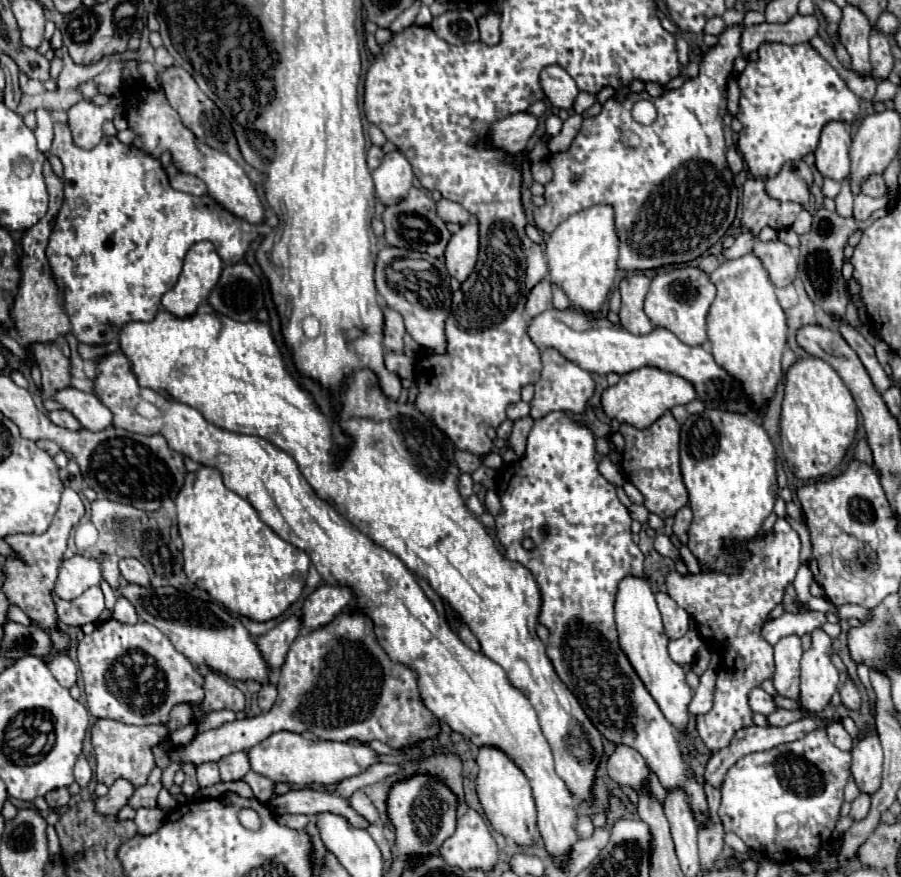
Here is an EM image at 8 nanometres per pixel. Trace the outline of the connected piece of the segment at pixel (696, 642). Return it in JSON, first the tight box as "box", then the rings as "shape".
{"box":[669,631,701,665],"shape":[[[687,631],[681,639],[669,641],[669,655],[675,663],[685,665],[685,663],[693,663],[697,649],[701,647],[701,639],[697,635],[697,631]]]}

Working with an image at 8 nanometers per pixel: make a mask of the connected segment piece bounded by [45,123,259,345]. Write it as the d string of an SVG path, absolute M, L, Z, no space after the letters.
M55 123L53 129L55 139L51 155L57 155L65 169L65 201L45 255L49 257L49 267L53 269L57 287L61 289L63 305L79 343L105 345L117 339L117 333L125 323L151 321L161 309L163 293L167 293L179 279L185 253L197 241L211 241L225 265L245 259L249 245L259 235L257 227L229 213L209 195L193 197L189 193L175 191L169 185L159 159L135 149L133 145L121 143L117 137L103 137L97 147L81 149L73 141L69 123Z

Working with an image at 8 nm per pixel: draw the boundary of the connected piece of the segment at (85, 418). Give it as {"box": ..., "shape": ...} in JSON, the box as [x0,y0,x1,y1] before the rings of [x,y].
{"box":[55,387,113,431],"shape":[[[67,387],[59,391],[55,399],[79,419],[81,427],[89,431],[103,431],[113,425],[113,413],[109,413],[109,409],[101,405],[101,399],[97,395],[83,393],[75,387]]]}

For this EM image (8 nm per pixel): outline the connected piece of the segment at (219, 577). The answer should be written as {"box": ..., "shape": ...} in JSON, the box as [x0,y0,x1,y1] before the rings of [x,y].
{"box":[175,465,311,621],"shape":[[[201,465],[199,471],[187,473],[187,475],[185,475],[185,483],[183,483],[183,487],[181,487],[181,493],[179,493],[177,499],[175,499],[175,505],[177,505],[177,521],[179,521],[177,525],[179,525],[179,535],[181,535],[181,539],[183,539],[183,559],[185,559],[183,569],[185,569],[187,577],[189,577],[197,587],[205,589],[215,601],[223,603],[229,611],[239,613],[239,615],[245,615],[245,617],[249,617],[249,619],[253,619],[253,621],[269,621],[269,619],[279,617],[291,603],[295,603],[295,601],[299,599],[299,595],[301,595],[301,591],[303,591],[303,587],[305,587],[305,579],[307,579],[307,571],[309,571],[309,563],[311,563],[311,561],[309,561],[309,555],[307,555],[305,551],[293,547],[291,543],[283,541],[271,527],[267,527],[267,525],[259,519],[257,511],[251,507],[249,501],[245,501],[245,499],[239,497],[237,493],[229,491],[229,489],[223,485],[223,481],[221,481],[219,469]]]}

